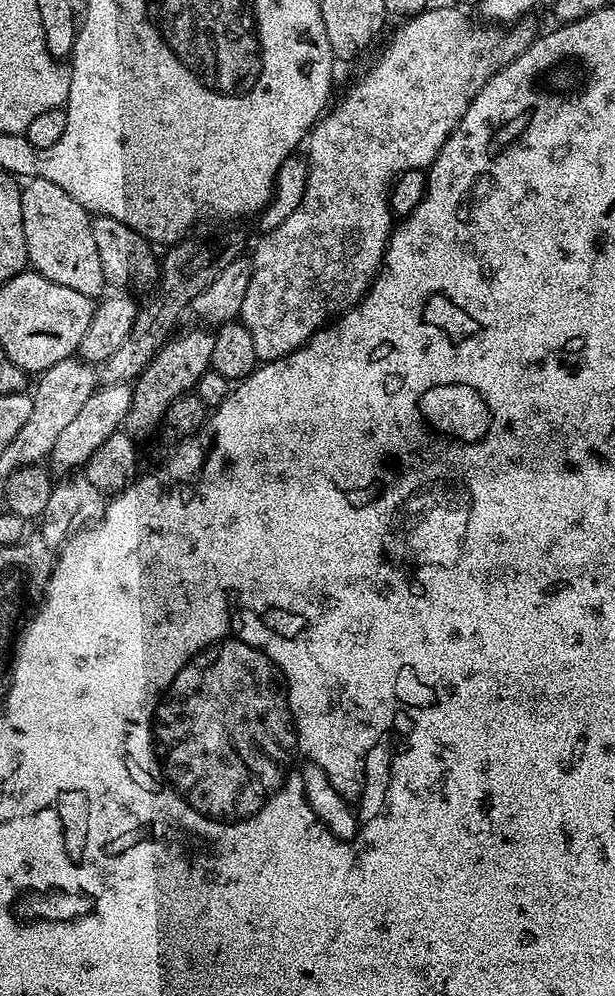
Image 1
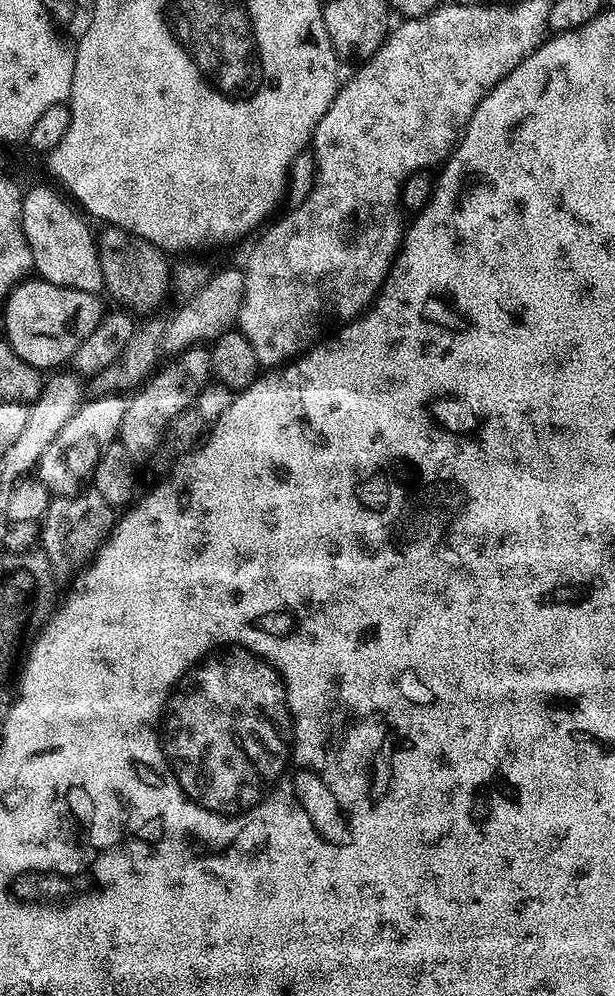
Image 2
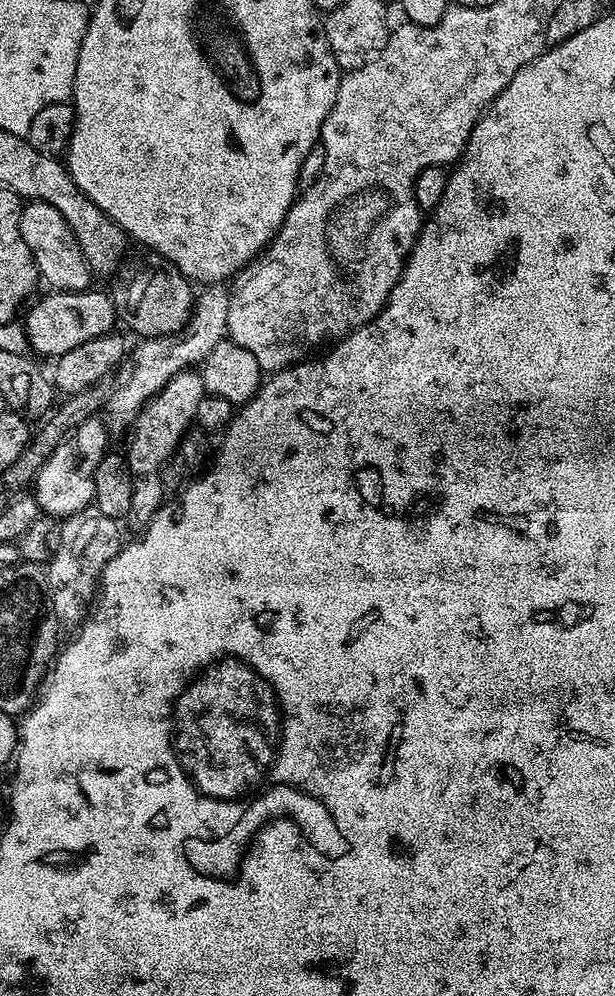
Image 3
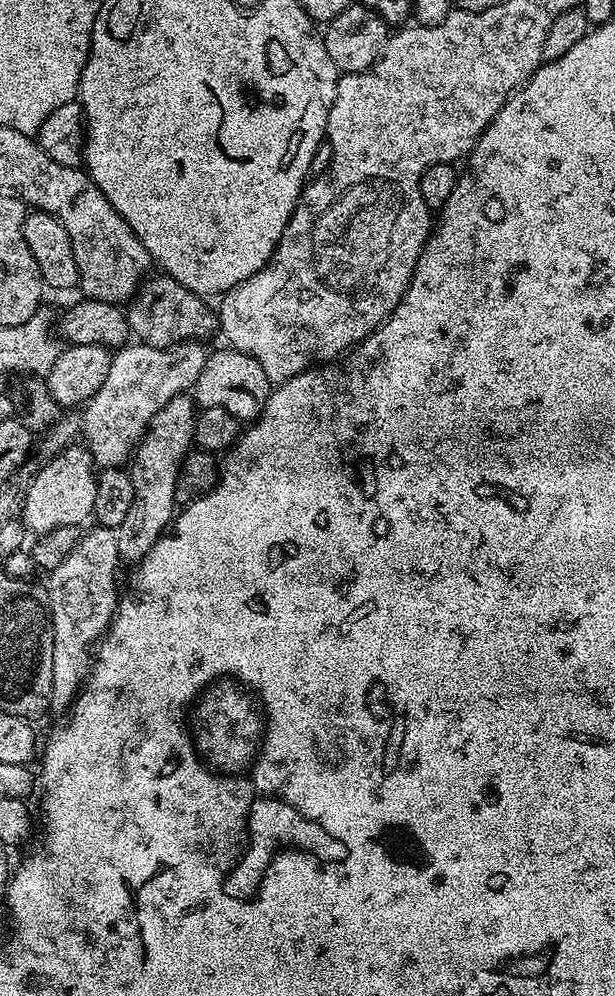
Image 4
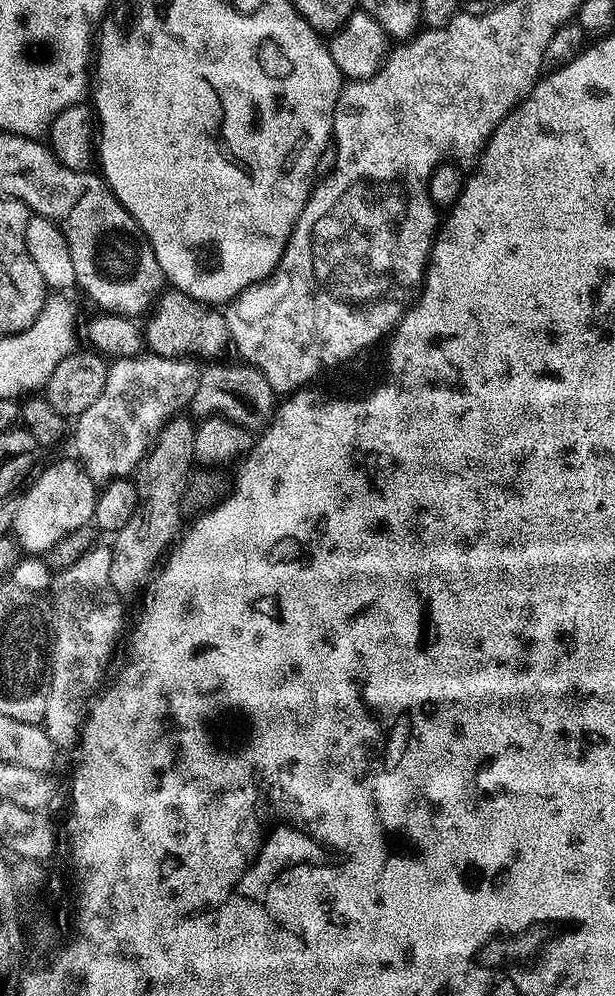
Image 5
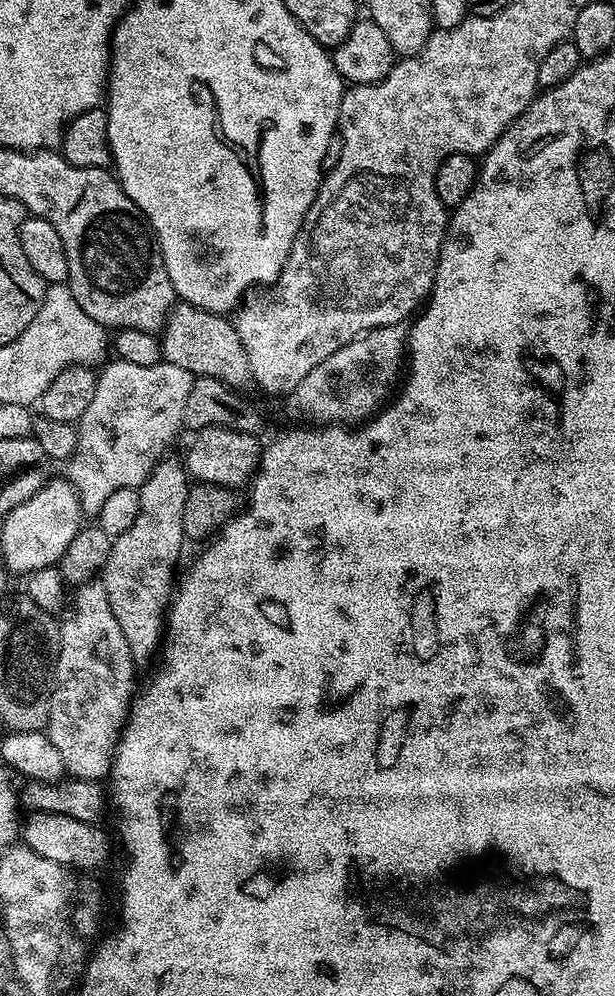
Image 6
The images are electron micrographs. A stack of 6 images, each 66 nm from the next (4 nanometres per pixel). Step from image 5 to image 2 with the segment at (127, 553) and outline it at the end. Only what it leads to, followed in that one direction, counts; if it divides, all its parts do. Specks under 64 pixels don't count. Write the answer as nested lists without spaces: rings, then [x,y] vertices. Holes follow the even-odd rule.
[[[193,346],[175,356],[165,366],[155,371],[135,392],[127,397],[126,414],[122,414],[119,443],[130,450],[132,459],[144,462],[157,451],[168,427],[182,413],[195,405],[202,389],[207,387],[212,376],[212,354],[207,347]]]

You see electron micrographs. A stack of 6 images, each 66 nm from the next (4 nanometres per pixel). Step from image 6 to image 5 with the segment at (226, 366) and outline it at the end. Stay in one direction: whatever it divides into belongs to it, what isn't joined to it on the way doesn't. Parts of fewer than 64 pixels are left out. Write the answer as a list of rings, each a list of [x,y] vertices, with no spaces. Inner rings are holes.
[[[161,292],[147,320],[148,324],[143,325],[144,342],[151,355],[212,362],[223,357],[220,355],[224,351],[229,351],[228,327],[223,311],[219,307],[190,298],[190,294],[185,292]]]

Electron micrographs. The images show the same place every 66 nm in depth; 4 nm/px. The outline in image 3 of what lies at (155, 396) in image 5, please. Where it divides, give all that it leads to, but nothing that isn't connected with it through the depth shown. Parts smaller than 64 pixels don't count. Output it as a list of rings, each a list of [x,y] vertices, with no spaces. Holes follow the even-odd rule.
[[[223,283],[210,284],[204,292],[195,297],[192,316],[187,324],[175,336],[153,336],[139,341],[140,345],[130,352],[132,369],[121,384],[113,387],[106,405],[106,423],[109,429],[131,429],[132,423],[138,418],[140,411],[174,378],[174,374],[187,372],[203,365],[206,354],[218,346],[228,336],[228,315],[230,314],[229,289]]]

